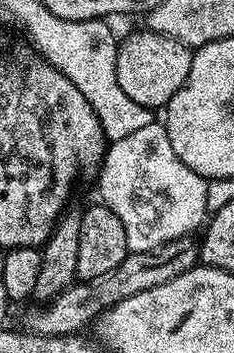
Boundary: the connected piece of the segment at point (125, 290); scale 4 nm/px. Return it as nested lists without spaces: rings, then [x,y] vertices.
[[[192,236],[180,237],[178,241],[167,243],[156,253],[130,253],[107,275],[99,275],[94,281],[74,283],[63,290],[52,301],[46,301],[40,307],[33,307],[25,317],[24,328],[30,333],[38,333],[44,337],[67,337],[80,334],[94,324],[101,314],[106,313],[112,305],[118,305],[131,295],[139,295],[139,291],[147,291],[151,287],[159,287],[159,283],[167,283],[175,279],[175,275],[183,275],[183,271],[193,268],[199,261],[199,245]]]

